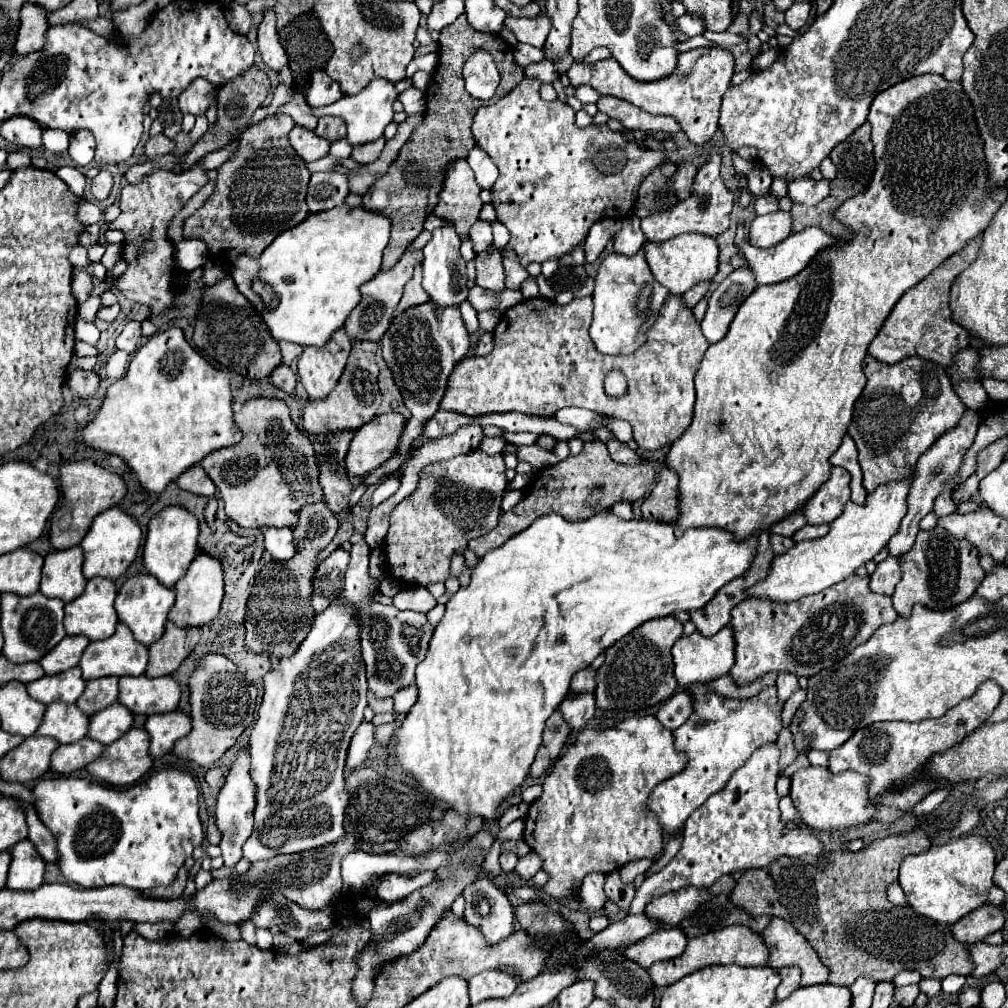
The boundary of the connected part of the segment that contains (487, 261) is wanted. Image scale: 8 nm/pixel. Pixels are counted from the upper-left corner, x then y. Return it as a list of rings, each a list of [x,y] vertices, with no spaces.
[[[482,252],[476,256],[476,284],[482,286],[482,288],[488,288],[493,292],[502,291],[504,288],[504,266],[502,266],[502,258],[500,254],[488,254]]]

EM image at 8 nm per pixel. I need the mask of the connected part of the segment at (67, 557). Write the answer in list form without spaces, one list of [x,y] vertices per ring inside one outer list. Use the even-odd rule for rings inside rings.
[[[74,546],[68,550],[54,550],[44,558],[40,592],[62,602],[72,602],[84,592],[86,578],[82,576],[82,548]]]

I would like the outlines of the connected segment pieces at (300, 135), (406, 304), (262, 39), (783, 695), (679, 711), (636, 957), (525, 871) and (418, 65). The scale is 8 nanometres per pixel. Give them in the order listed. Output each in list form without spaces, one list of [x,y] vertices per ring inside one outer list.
[[[294,126],[288,134],[292,148],[296,150],[296,154],[304,160],[304,162],[314,162],[320,160],[328,154],[330,150],[330,142],[322,140],[320,136],[316,136],[312,130],[306,130],[304,126]]]
[[[416,264],[416,266],[414,266],[414,276],[412,276],[412,280],[404,286],[404,294],[402,294],[402,300],[400,300],[394,316],[396,316],[398,312],[404,312],[406,308],[410,308],[410,306],[414,306],[414,304],[424,304],[426,300],[430,300],[430,296],[428,296],[428,294],[424,292],[424,288],[422,288],[422,268],[420,268],[420,264]]]
[[[272,8],[264,10],[264,20],[258,26],[258,50],[262,60],[272,68],[272,70],[280,70],[286,66],[288,58],[284,48],[278,42],[278,34],[276,34],[276,14]]]
[[[778,674],[776,690],[778,690],[778,702],[784,704],[798,690],[798,678],[790,674]]]
[[[678,690],[672,698],[668,698],[664,702],[664,706],[658,710],[656,718],[660,720],[660,724],[664,728],[676,730],[678,726],[682,726],[688,716],[694,710],[694,696],[688,690]]]
[[[662,928],[652,932],[644,940],[638,940],[636,944],[628,946],[624,950],[624,956],[638,962],[642,968],[650,968],[654,962],[682,956],[686,944],[688,938],[680,928]]]
[[[528,852],[526,856],[522,856],[516,864],[516,874],[524,880],[530,880],[538,870],[542,868],[542,860],[538,860],[538,854]]]
[[[426,54],[422,58],[416,58],[408,64],[406,68],[406,78],[410,78],[418,70],[428,70],[428,72],[434,72],[438,64],[438,56],[436,54]]]

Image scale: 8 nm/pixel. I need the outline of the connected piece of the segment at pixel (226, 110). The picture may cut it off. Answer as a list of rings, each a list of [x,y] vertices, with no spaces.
[[[250,66],[244,74],[228,80],[224,86],[218,88],[218,94],[216,94],[216,102],[218,102],[218,118],[216,118],[216,122],[194,144],[192,150],[188,154],[184,154],[182,158],[180,156],[174,156],[174,154],[168,154],[168,156],[160,156],[160,158],[154,158],[154,160],[146,160],[142,164],[134,164],[124,174],[126,182],[128,184],[140,184],[140,180],[144,180],[146,176],[150,176],[154,170],[162,170],[162,168],[166,168],[166,170],[176,170],[176,168],[188,170],[194,162],[198,162],[200,158],[204,158],[208,152],[214,152],[214,150],[224,148],[230,142],[230,136],[234,136],[234,132],[238,128],[242,128],[242,124],[246,124],[246,120],[250,120],[252,114],[262,106],[268,90],[270,90],[270,80],[268,80],[266,72],[262,72],[258,66]]]

